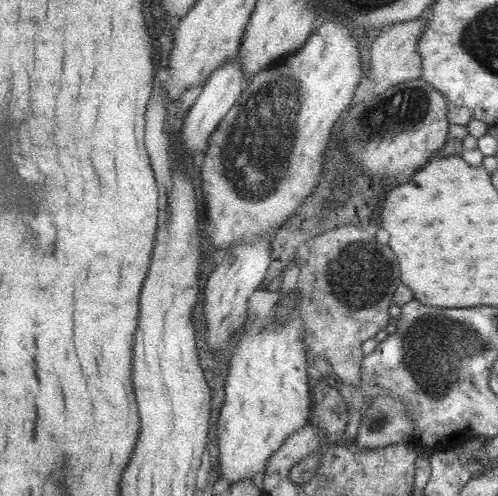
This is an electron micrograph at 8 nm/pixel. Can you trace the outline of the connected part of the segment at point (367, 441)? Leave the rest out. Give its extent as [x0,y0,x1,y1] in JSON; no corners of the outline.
[355,395,413,449]

